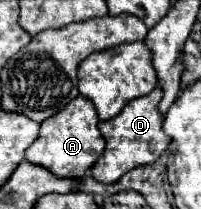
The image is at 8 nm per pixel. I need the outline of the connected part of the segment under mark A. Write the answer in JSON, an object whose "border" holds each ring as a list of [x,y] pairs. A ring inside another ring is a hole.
{"border":[[[76,96],[66,108],[54,114],[50,120],[40,124],[38,140],[26,150],[26,160],[50,170],[58,178],[80,180],[88,168],[98,162],[98,156],[104,152],[104,138],[98,130],[98,114],[94,104],[84,96]]]}

